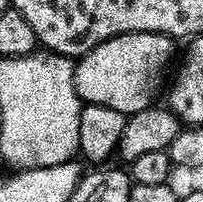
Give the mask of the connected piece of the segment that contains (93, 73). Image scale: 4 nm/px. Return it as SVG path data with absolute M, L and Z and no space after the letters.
M131 32L103 40L91 52L76 59L73 67L75 88L85 104L103 104L115 112L131 115L154 105L165 65L173 58L174 39L155 32Z

